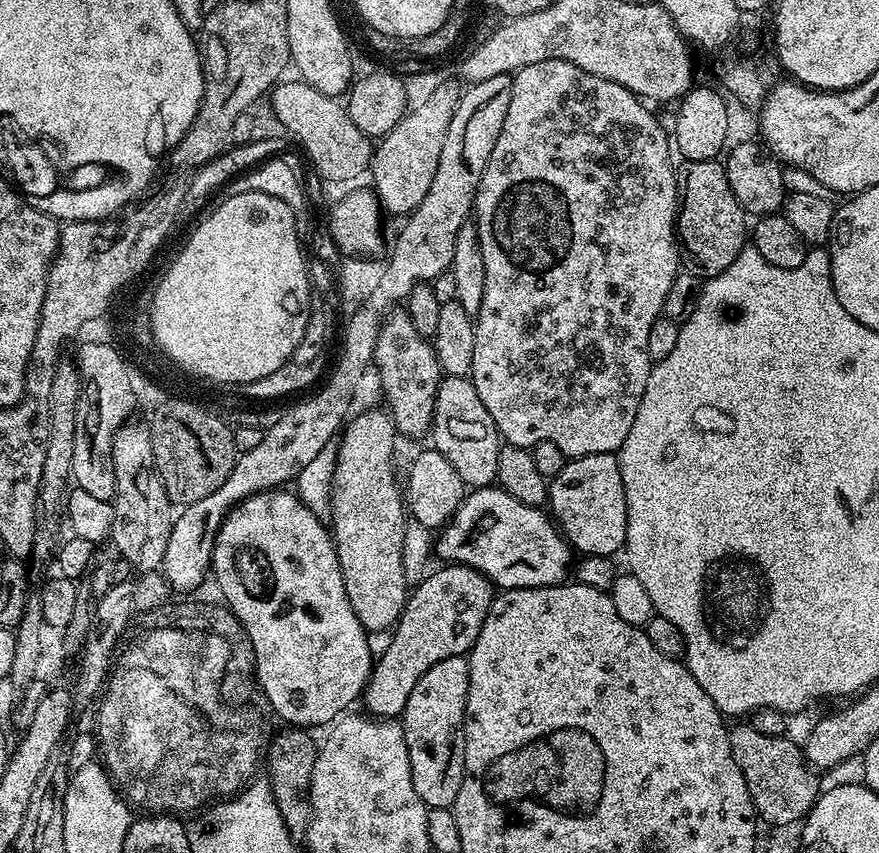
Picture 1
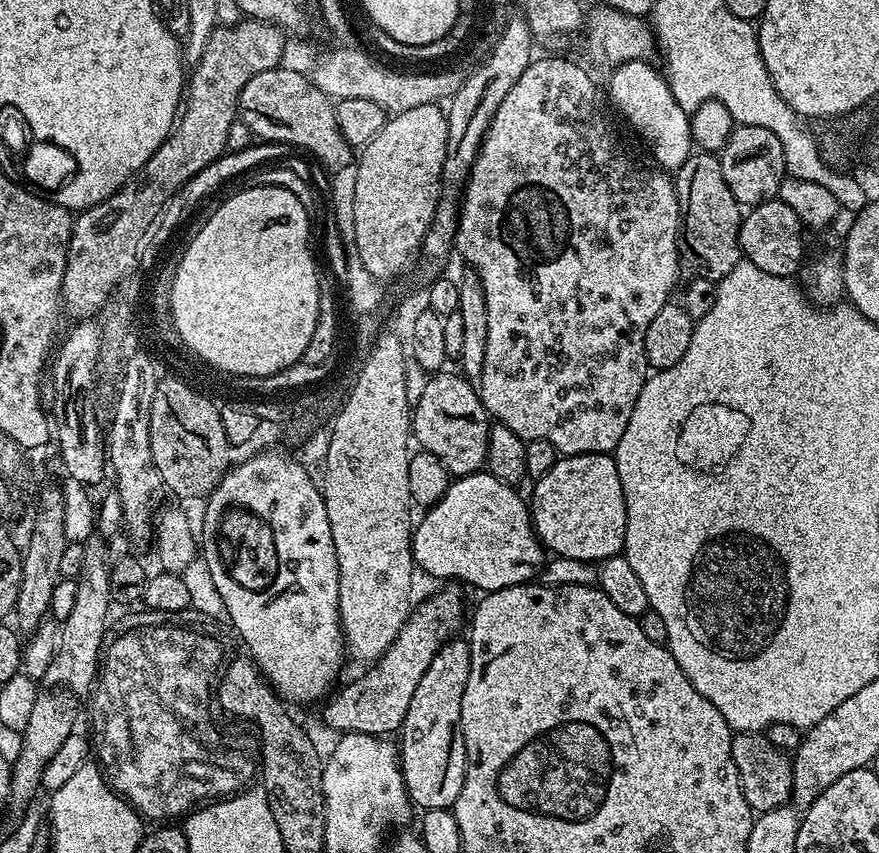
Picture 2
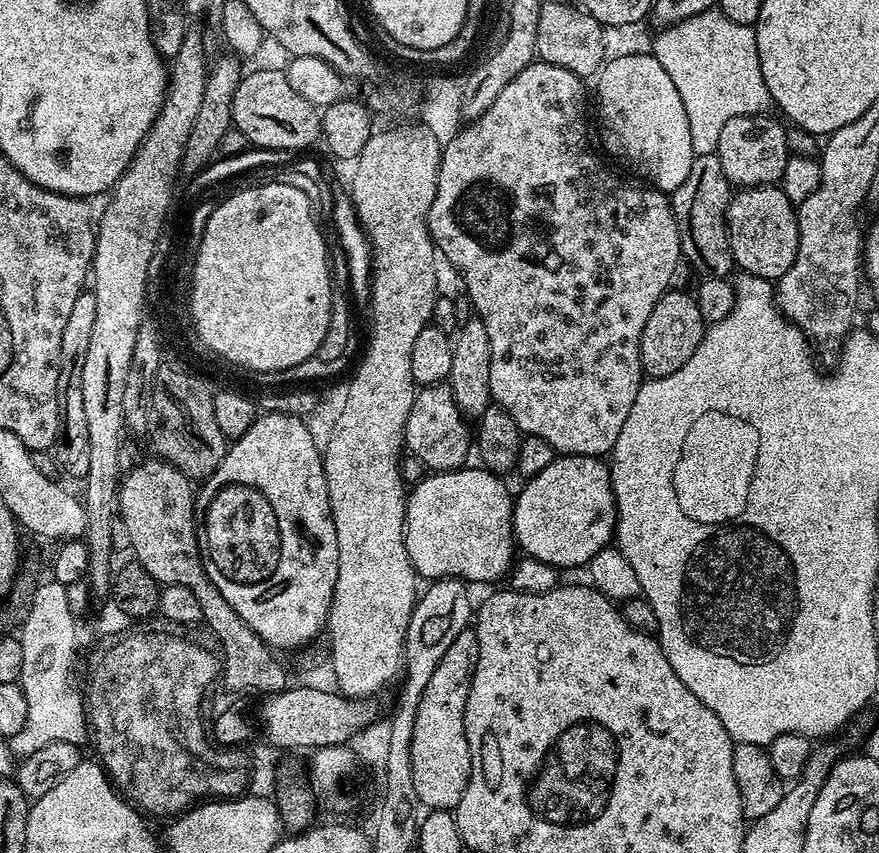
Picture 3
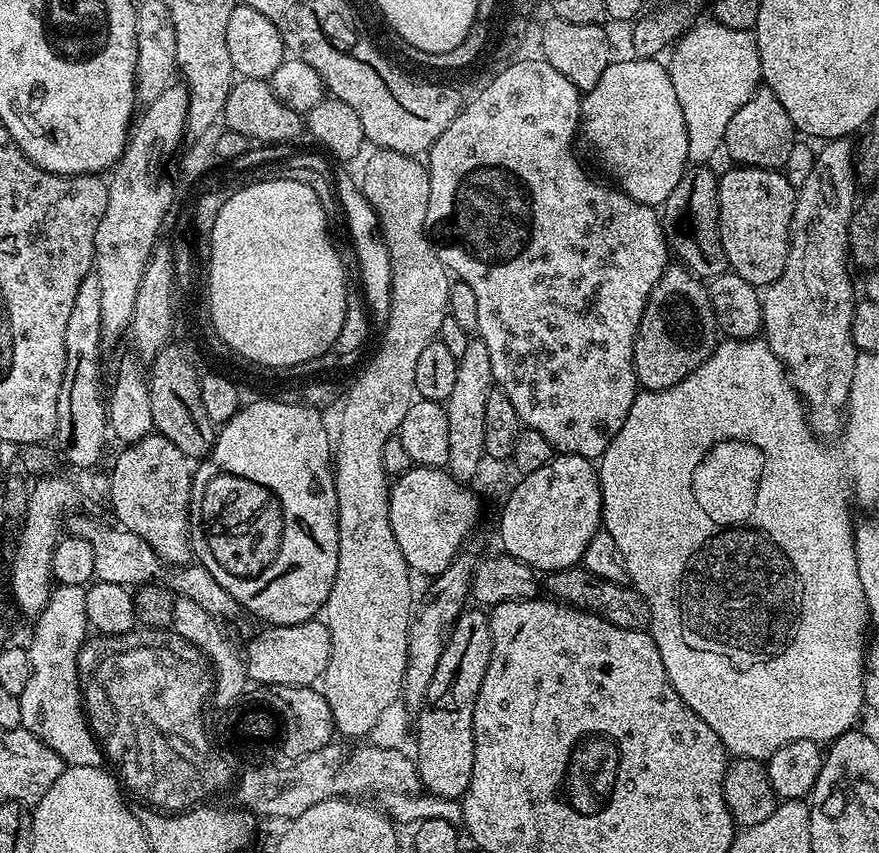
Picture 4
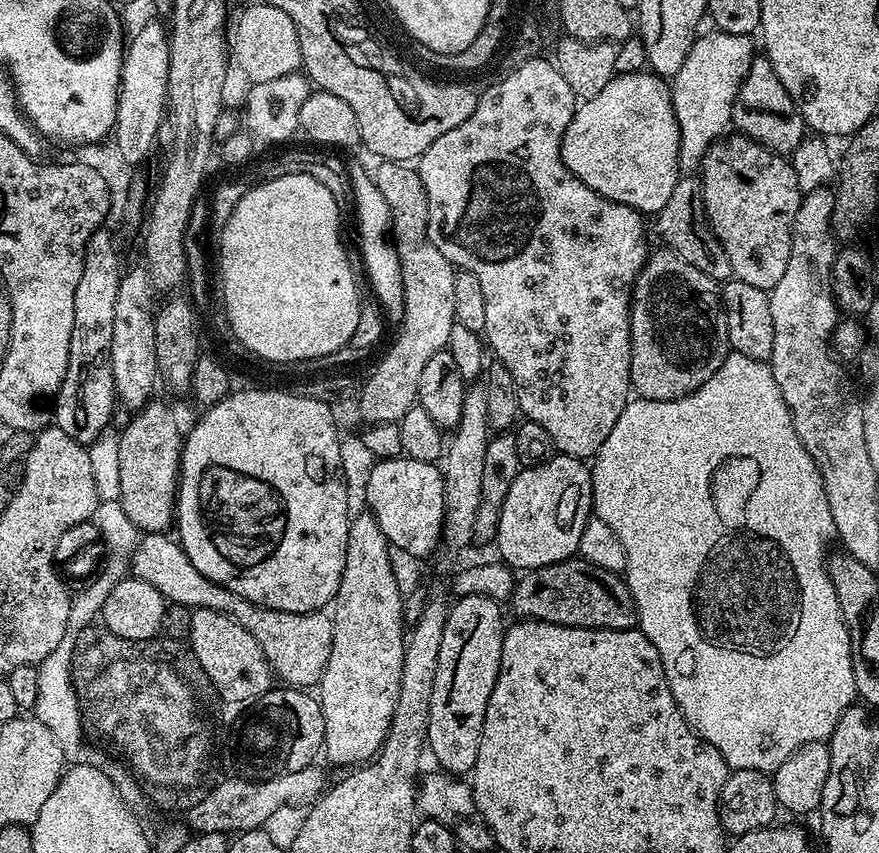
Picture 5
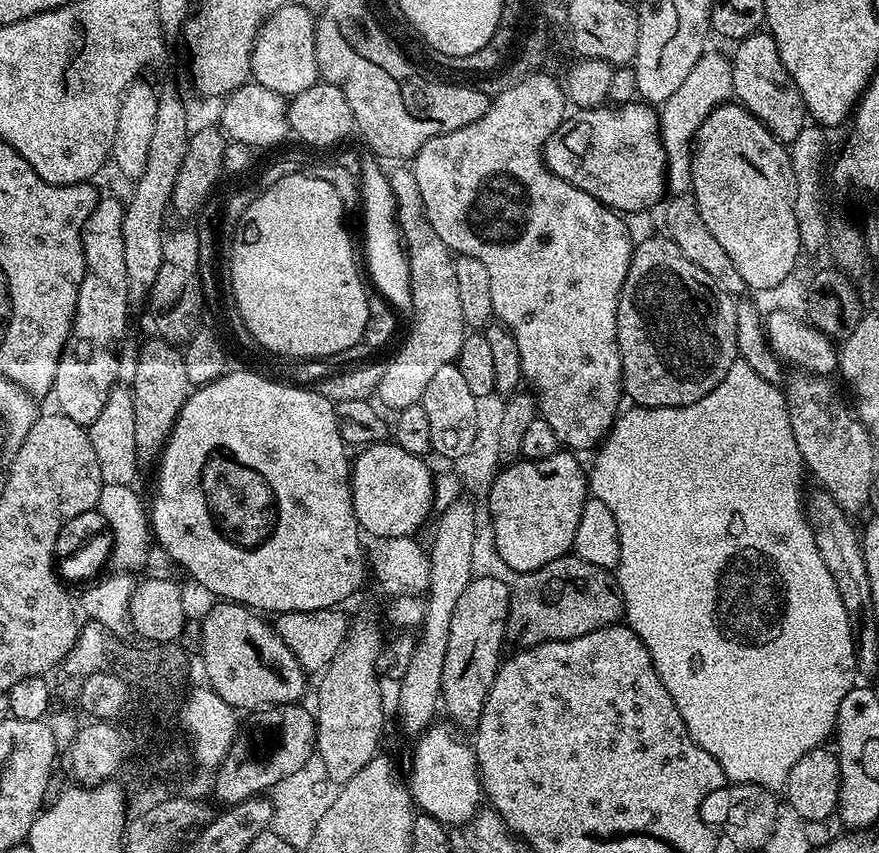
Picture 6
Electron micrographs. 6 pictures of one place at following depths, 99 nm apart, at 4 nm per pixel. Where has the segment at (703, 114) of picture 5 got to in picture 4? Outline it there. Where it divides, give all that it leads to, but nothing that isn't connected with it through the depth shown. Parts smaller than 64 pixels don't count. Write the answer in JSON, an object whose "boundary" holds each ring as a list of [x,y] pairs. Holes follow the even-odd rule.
{"boundary":[[[708,18],[705,24],[693,23],[671,49],[672,61],[666,67],[674,82],[674,94],[682,106],[688,131],[688,162],[704,166],[721,151],[730,118],[742,110],[746,101],[761,87],[758,46],[752,32],[730,30]]]}

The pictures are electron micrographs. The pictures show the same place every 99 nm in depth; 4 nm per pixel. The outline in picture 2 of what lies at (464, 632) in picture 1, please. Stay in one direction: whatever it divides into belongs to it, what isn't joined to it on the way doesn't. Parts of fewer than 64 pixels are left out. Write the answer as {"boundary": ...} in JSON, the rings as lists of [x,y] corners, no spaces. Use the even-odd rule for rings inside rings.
{"boundary":[[[444,586],[441,592],[428,596],[413,607],[409,618],[402,626],[398,638],[390,642],[390,646],[380,655],[357,680],[352,680],[332,701],[322,708],[323,723],[328,723],[336,734],[357,732],[381,738],[389,734],[399,733],[406,718],[406,710],[410,710],[410,698],[414,698],[414,690],[418,690],[418,682],[422,682],[422,674],[434,662],[438,650],[457,635],[460,623],[465,623],[464,596],[456,586]]]}

